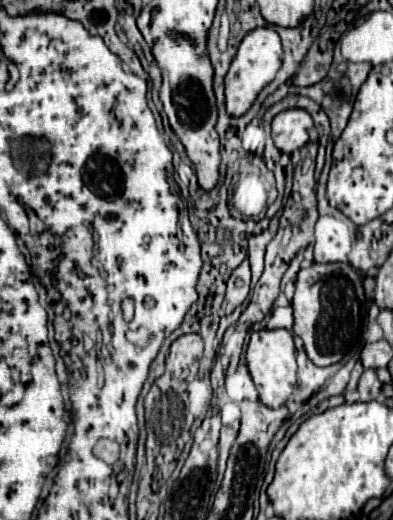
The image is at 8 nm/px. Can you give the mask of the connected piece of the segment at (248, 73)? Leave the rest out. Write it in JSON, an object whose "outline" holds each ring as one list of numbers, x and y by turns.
{"outline":[[255,28,241,40,239,50,225,76,225,102,229,116,243,116,251,108,257,94,275,78,277,70,281,68,281,58,283,48,279,34,271,28]]}

